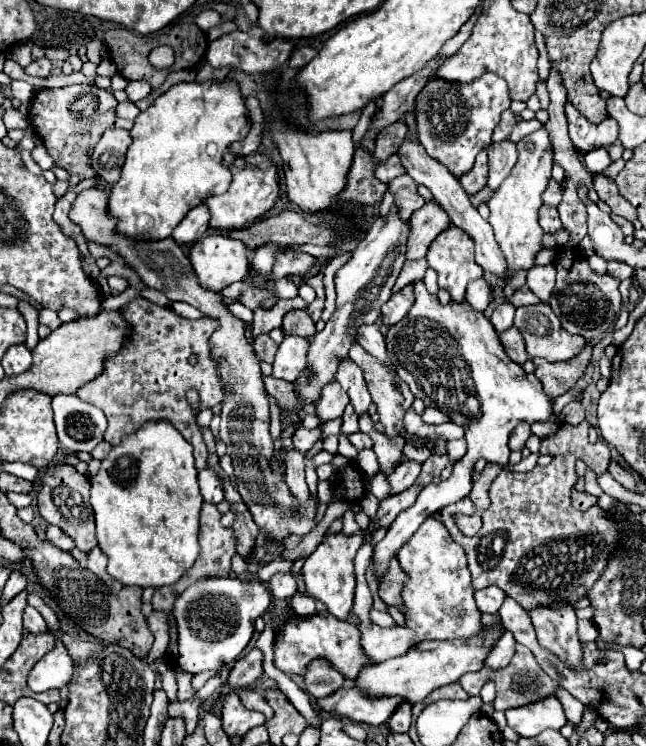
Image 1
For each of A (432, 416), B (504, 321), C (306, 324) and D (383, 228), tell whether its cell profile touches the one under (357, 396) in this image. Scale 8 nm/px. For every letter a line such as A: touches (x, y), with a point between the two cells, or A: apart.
A: apart
B: apart
C: apart
D: touches (337, 367)

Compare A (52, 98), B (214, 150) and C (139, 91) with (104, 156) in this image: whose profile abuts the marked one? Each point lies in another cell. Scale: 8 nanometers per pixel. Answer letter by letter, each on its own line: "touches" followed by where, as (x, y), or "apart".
A: touches (93, 150)
B: touches (125, 157)
C: apart

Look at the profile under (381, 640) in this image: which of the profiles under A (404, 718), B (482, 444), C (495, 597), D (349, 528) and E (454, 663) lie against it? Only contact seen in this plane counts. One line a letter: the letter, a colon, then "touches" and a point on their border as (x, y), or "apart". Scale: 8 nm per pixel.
A: apart
B: touches (411, 536)
C: touches (476, 603)
D: apart
E: touches (428, 639)

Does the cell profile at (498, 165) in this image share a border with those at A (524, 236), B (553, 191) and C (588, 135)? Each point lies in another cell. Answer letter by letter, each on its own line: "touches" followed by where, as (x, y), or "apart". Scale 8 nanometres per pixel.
A: touches (511, 168)
B: apart
C: apart

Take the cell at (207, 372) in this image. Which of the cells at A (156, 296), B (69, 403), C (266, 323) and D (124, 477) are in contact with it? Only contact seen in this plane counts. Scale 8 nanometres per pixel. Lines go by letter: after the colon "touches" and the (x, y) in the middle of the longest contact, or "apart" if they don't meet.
A: touches (154, 302)
B: touches (97, 407)
C: apart
D: touches (173, 427)

